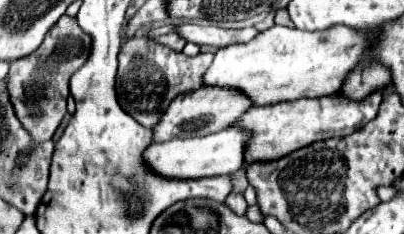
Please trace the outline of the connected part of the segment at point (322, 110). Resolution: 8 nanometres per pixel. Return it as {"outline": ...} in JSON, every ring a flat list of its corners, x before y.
{"outline":[[373,93,373,97,369,97,369,101,365,103,341,101,341,97,321,97,283,101,265,107,249,107,231,127,247,129,251,133,247,141,249,145,245,145,245,163,267,163,281,159,315,141,323,141,329,137,345,137,361,129,377,115,381,99,381,93]]}

